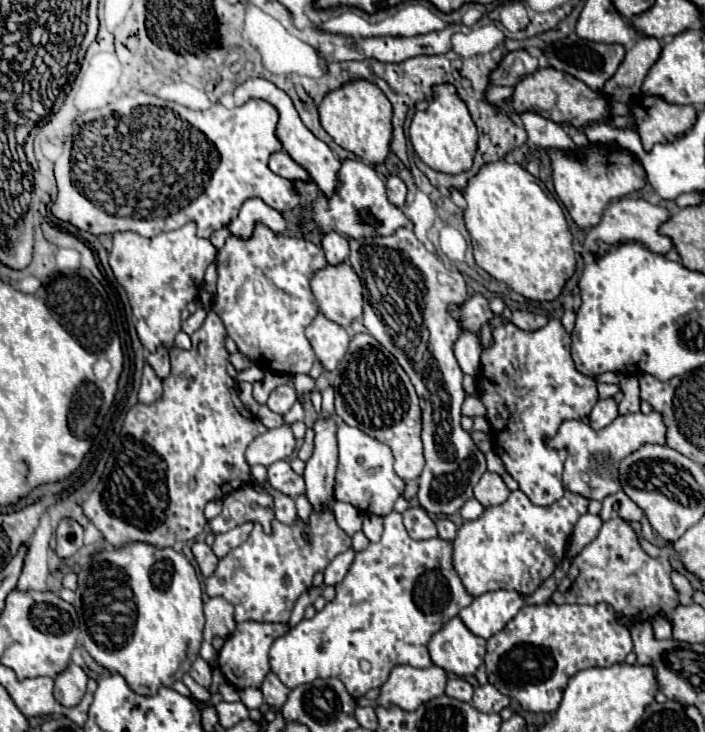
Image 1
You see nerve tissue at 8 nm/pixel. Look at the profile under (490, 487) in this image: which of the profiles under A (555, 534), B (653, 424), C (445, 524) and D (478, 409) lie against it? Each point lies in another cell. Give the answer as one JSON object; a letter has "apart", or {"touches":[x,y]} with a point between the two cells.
{"A":{"touches":[499,504]},"B":"apart","C":"apart","D":"apart"}

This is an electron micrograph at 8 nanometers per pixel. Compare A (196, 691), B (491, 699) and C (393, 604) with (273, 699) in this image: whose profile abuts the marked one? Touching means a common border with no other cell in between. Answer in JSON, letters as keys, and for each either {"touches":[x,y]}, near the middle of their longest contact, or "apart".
{"A":"apart","B":"apart","C":{"touches":[280,680]}}

